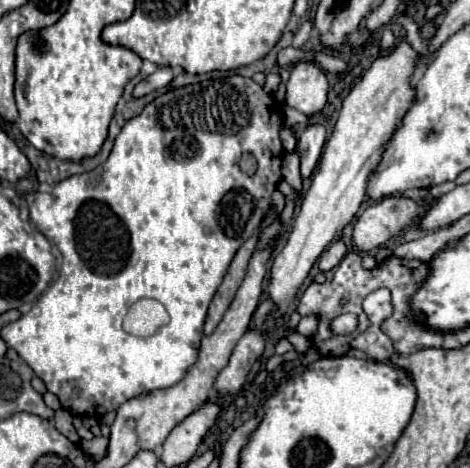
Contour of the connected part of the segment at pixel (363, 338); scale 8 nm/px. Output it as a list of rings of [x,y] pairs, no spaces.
[[[362,333],[352,341],[352,347],[364,351],[368,357],[376,361],[388,361],[394,353],[394,345],[384,333]]]

